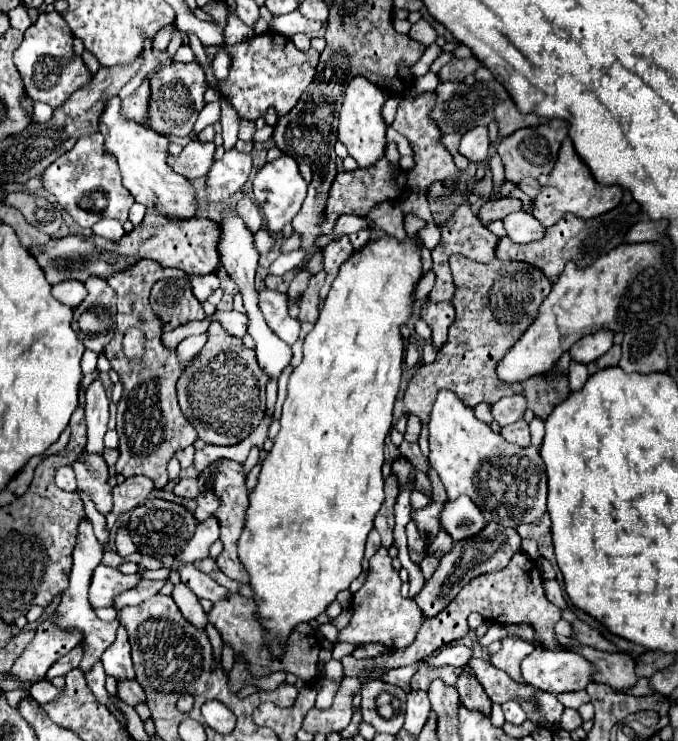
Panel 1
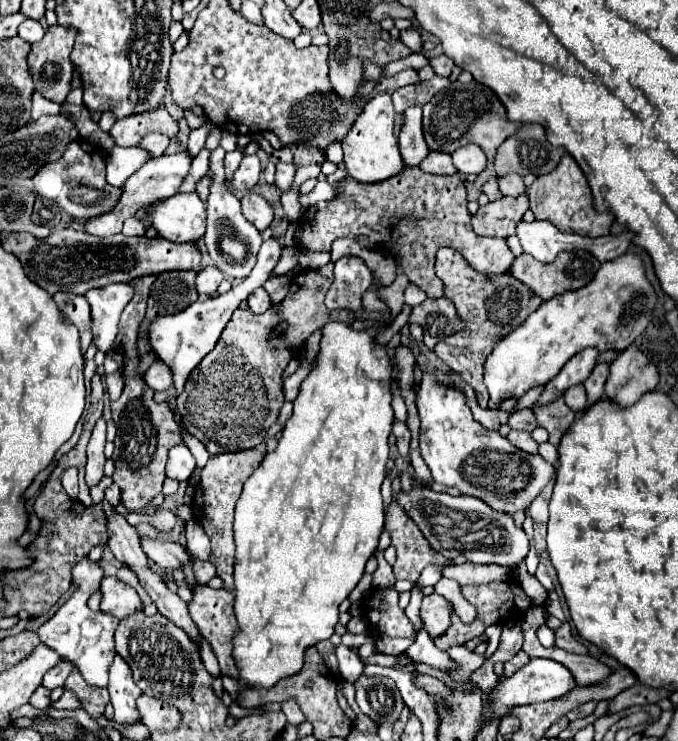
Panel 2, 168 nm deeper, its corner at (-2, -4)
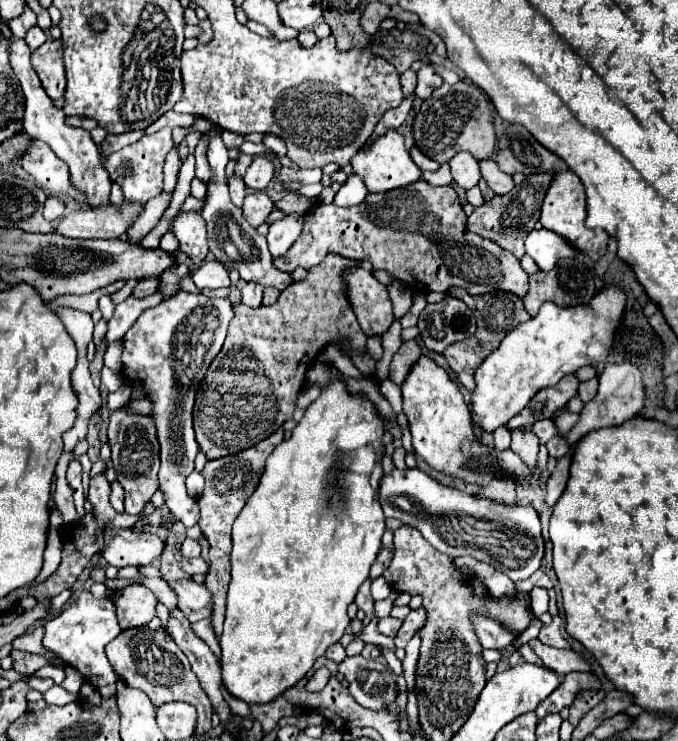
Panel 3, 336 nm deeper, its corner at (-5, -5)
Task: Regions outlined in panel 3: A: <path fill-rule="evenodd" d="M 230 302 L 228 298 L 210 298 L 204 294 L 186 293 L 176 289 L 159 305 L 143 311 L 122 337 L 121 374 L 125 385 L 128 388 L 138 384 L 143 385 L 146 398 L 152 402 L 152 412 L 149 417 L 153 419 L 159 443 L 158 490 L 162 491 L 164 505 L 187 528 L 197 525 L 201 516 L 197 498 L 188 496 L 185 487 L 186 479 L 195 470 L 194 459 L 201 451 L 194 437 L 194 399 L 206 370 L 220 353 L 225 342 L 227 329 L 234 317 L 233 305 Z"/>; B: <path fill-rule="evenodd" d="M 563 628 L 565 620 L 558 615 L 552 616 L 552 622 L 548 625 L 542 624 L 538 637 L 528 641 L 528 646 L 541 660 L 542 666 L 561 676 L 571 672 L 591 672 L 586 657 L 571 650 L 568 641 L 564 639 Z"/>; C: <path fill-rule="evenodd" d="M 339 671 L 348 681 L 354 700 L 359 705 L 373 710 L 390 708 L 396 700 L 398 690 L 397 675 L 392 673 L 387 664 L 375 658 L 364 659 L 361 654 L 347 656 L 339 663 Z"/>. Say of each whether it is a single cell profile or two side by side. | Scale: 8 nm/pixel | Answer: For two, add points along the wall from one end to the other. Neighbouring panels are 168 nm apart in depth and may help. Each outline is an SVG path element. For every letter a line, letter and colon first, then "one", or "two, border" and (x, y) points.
A: one
B: two, border (536, 638), (544, 644), (570, 650)
C: one

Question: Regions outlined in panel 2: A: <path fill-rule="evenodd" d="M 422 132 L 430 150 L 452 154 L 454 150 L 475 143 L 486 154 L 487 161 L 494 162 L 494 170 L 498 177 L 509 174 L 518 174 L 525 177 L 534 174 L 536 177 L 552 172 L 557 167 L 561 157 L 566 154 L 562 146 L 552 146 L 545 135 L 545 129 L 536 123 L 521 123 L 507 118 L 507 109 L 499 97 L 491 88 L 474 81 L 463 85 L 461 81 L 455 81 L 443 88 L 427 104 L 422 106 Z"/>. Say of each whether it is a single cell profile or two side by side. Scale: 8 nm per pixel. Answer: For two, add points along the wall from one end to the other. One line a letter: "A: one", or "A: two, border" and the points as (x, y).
A: two, border (524, 124), (496, 150), (493, 158), (494, 161)

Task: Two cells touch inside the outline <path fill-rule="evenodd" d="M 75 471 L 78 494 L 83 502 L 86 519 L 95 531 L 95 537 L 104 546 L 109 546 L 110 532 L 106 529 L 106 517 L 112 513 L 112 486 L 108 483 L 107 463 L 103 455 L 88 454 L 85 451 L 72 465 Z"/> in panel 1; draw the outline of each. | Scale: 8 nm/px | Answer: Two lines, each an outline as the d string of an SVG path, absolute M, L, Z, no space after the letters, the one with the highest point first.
M85 451L72 465L78 489L88 494L98 513L108 517L112 513L112 486L108 483L107 463L103 455L88 454Z
M78 489L78 494L83 502L84 511L86 514L86 519L88 519L95 531L95 537L103 544L104 546L109 546L108 538L110 532L106 529L106 516L98 513L98 510L95 509L94 502L88 494L85 494L83 490Z

